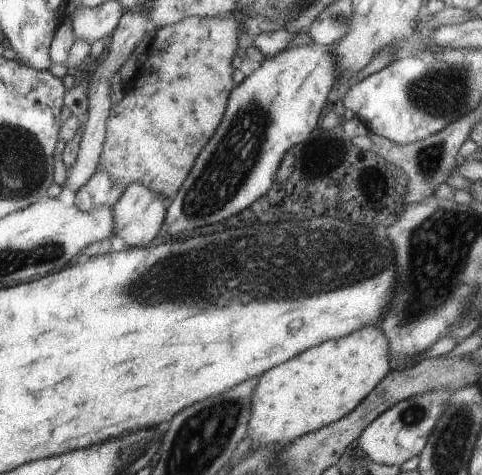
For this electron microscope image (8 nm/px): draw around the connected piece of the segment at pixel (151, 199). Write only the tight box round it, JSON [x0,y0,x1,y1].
[112,183,170,247]

